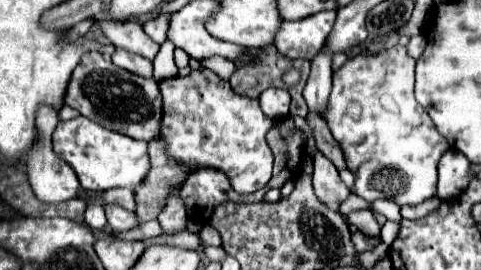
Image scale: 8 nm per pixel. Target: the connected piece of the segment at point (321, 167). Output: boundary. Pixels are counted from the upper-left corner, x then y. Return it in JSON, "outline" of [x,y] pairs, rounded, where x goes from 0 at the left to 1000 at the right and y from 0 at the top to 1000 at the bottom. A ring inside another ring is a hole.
{"outline":[[[659,559],[651,574],[651,700],[655,722],[692,781],[705,774],[705,752],[730,715],[717,678],[705,663],[705,641],[696,626],[696,611],[667,567]]]}

